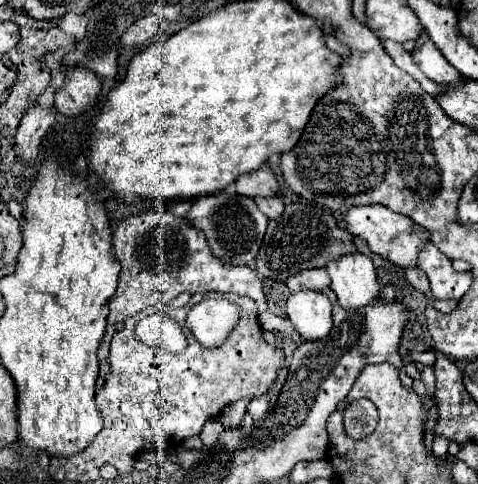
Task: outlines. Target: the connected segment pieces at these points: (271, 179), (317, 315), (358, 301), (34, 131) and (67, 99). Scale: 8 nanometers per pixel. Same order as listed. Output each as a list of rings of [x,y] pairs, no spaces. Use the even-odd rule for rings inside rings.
[[[268,164],[254,172],[242,174],[236,180],[236,194],[240,194],[240,196],[248,196],[248,198],[274,196],[276,190],[278,190],[278,182],[276,182],[276,176],[272,174]]]
[[[302,290],[290,294],[286,314],[304,340],[324,338],[332,330],[332,304],[322,292]]]
[[[348,254],[328,264],[332,278],[330,288],[338,296],[338,304],[346,310],[362,308],[380,296],[376,268],[366,254]]]
[[[38,104],[28,108],[28,112],[22,118],[18,132],[14,136],[14,152],[22,162],[32,164],[36,160],[40,142],[42,142],[46,130],[54,124],[54,116],[56,116],[54,110],[40,110]]]
[[[74,68],[66,72],[64,84],[56,90],[56,110],[68,118],[84,114],[90,106],[98,102],[100,80],[94,72],[84,68]]]

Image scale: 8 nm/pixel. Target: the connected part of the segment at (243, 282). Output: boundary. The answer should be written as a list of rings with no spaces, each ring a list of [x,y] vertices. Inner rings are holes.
[[[150,210],[122,220],[114,232],[114,254],[122,264],[118,290],[108,304],[108,324],[115,324],[115,333],[120,331],[116,328],[116,322],[124,322],[128,316],[138,316],[140,320],[144,316],[164,312],[176,322],[183,321],[175,316],[174,311],[177,310],[173,310],[174,305],[164,305],[170,304],[182,292],[234,292],[252,298],[258,304],[258,312],[268,308],[258,274],[250,266],[232,266],[216,260],[208,248],[208,238],[204,238],[204,234],[182,216],[174,216],[170,210]]]

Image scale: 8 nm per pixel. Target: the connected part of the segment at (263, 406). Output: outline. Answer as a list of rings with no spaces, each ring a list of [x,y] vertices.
[[[276,381],[272,383],[266,394],[256,396],[256,398],[254,398],[254,400],[248,404],[248,414],[252,416],[252,420],[254,420],[254,422],[258,422],[260,418],[264,418],[264,416],[266,416],[266,412],[268,412],[268,400],[270,400],[270,392],[275,383]]]

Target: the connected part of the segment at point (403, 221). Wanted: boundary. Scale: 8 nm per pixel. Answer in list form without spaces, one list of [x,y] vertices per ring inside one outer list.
[[[378,204],[376,206],[354,206],[346,214],[342,214],[342,220],[348,222],[348,232],[352,232],[354,236],[362,236],[374,254],[390,260],[394,266],[400,266],[400,268],[416,268],[420,248],[426,242],[430,242],[430,232],[426,228],[420,228],[408,216],[396,214]]]

